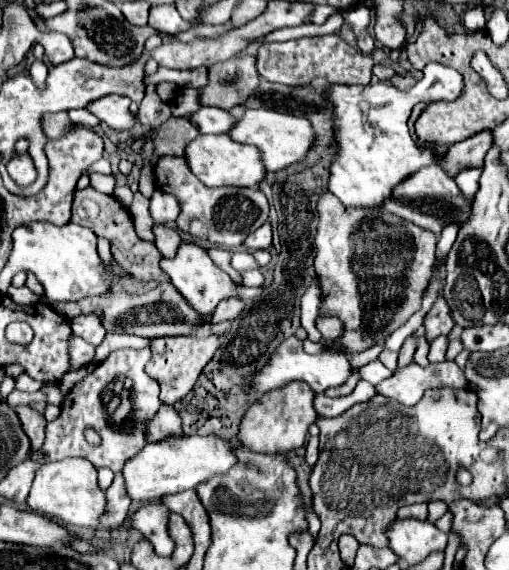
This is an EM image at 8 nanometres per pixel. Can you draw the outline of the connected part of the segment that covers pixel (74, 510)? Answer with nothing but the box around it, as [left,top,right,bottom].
[26,459,106,529]

